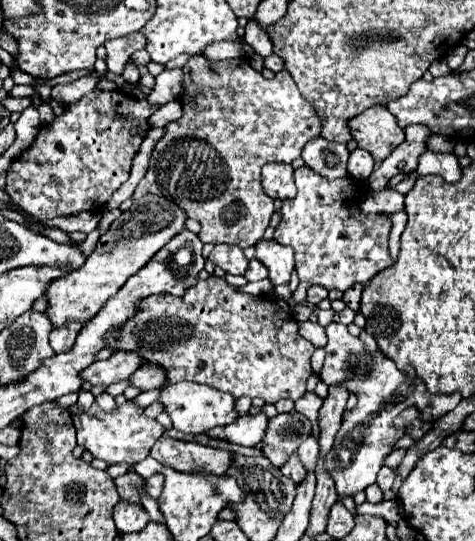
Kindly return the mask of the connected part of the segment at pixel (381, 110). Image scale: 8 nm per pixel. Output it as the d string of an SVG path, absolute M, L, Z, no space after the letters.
M382 105L360 113L348 127L358 147L368 151L376 163L384 161L392 149L404 141L404 131L398 127L396 117L392 117L392 113Z

